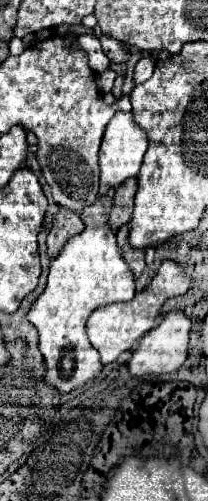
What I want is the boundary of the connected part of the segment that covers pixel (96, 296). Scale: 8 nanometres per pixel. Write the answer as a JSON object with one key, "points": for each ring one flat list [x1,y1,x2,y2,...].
{"points":[[115,188,99,196,95,204,83,208,81,220,85,222,85,230,73,236,73,240,67,240,61,252,51,258,47,286,27,312,27,320,39,332,39,350,47,364,45,382,61,392,71,392,83,386,103,368,99,354,91,348,85,336,85,322,91,312,105,304,129,302,135,296,135,276,131,268,127,268,115,242,115,232,109,226,113,194]]}

